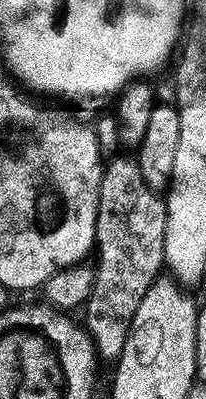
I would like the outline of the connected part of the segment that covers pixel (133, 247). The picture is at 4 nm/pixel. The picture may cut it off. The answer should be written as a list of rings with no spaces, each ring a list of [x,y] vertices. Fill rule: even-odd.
[[[135,156],[111,158],[112,162],[104,165],[104,174],[100,180],[98,191],[98,215],[96,216],[96,243],[94,253],[95,277],[93,290],[83,310],[83,324],[86,326],[92,341],[96,345],[97,354],[108,363],[115,362],[122,355],[122,347],[128,338],[128,332],[134,319],[134,311],[138,311],[138,303],[142,303],[142,295],[161,276],[164,264],[164,236],[166,235],[165,198],[157,190],[151,189],[140,170],[140,162]]]

